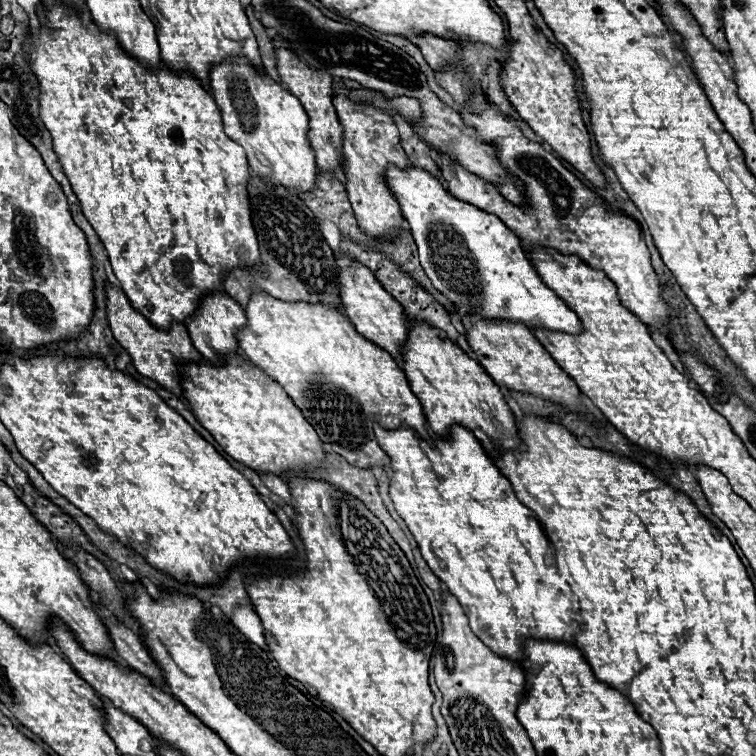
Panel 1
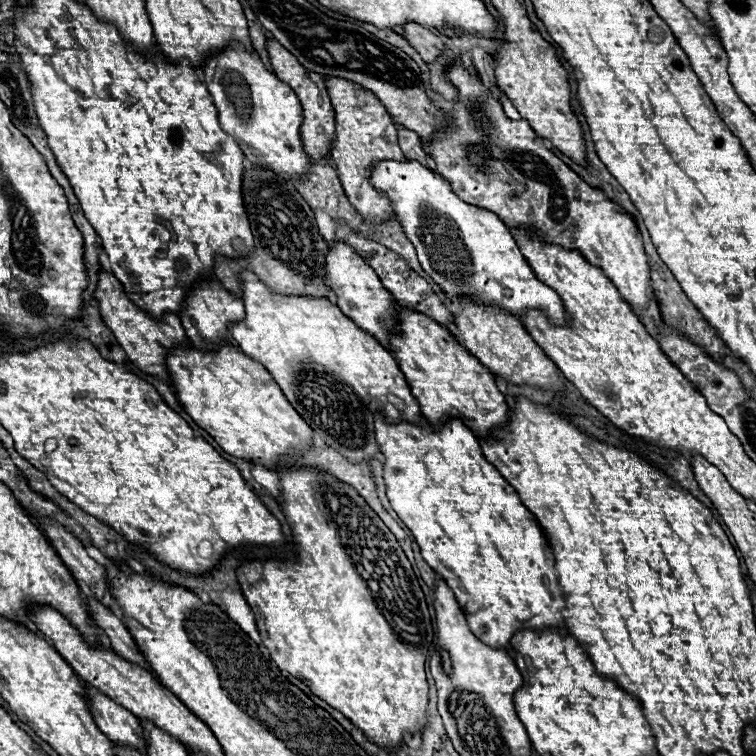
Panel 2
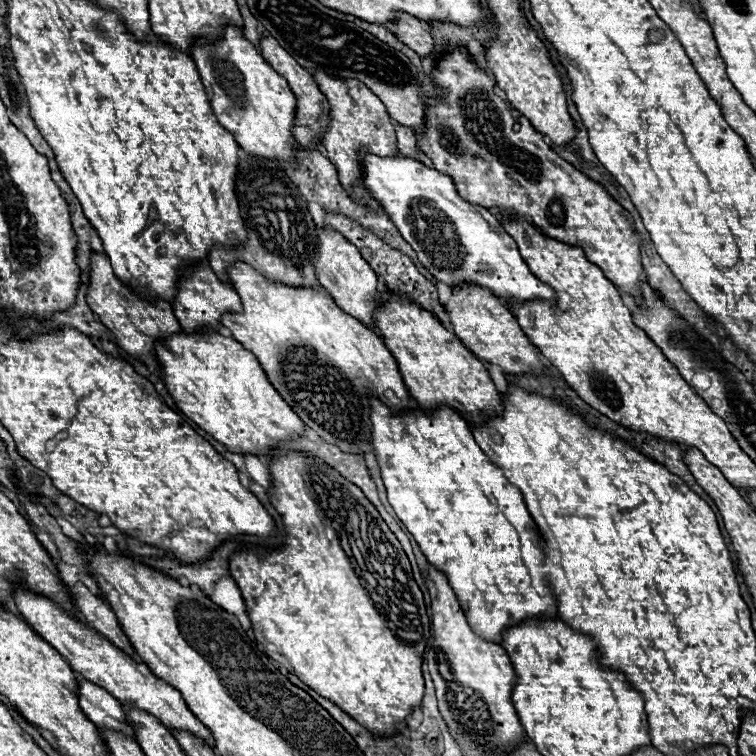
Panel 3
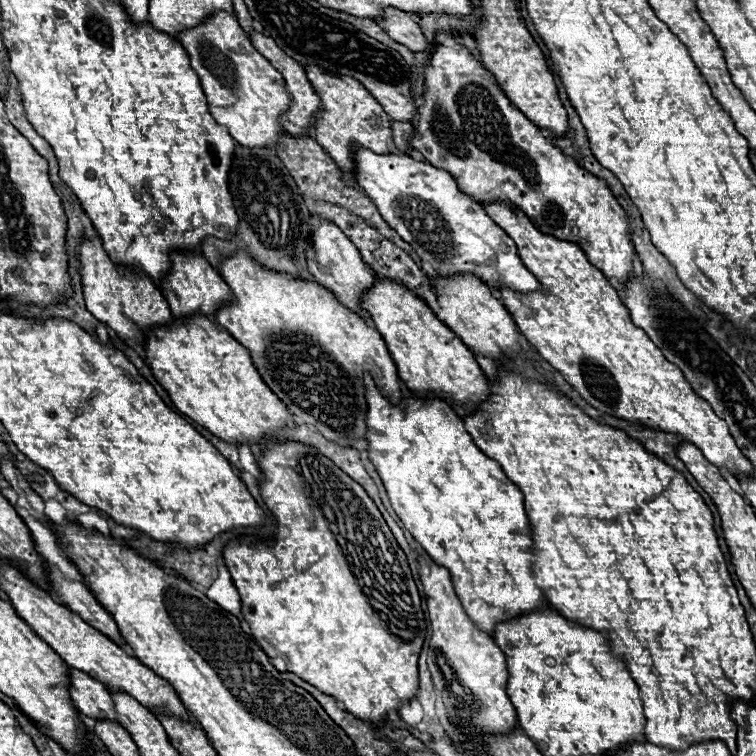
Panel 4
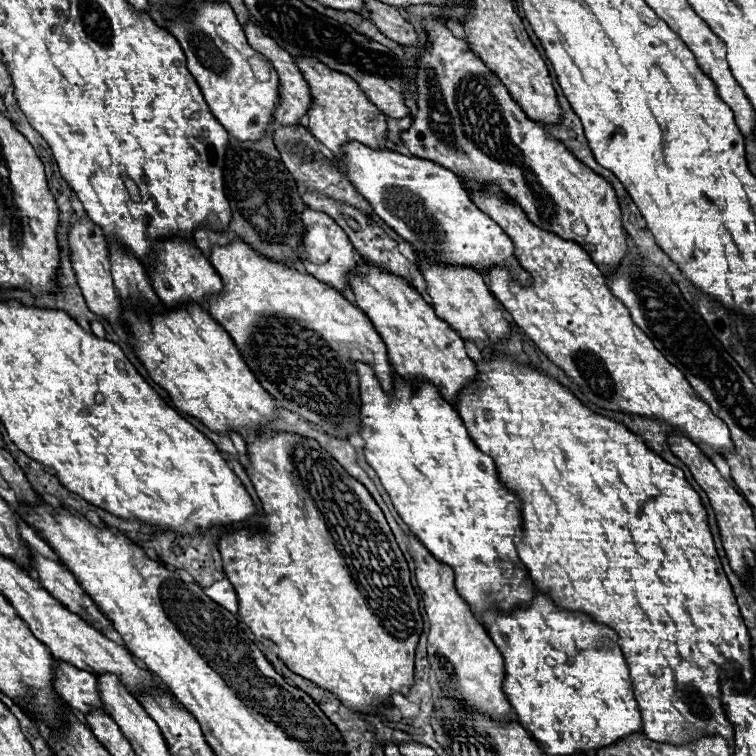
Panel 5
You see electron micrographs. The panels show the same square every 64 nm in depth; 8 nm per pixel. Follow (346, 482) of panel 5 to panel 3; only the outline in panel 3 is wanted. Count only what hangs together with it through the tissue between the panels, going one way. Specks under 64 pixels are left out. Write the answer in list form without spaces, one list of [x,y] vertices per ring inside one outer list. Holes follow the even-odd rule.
[[[286,452],[286,454],[272,456],[270,462],[268,462],[268,470],[270,470],[270,478],[272,478],[272,484],[270,484],[270,490],[268,490],[270,504],[282,516],[286,540],[276,550],[272,550],[270,554],[252,556],[252,552],[244,548],[244,550],[234,552],[230,556],[230,560],[228,560],[230,574],[236,580],[240,592],[242,592],[242,598],[244,598],[244,604],[246,604],[246,612],[248,612],[254,636],[264,646],[264,652],[272,660],[284,664],[304,684],[308,684],[320,696],[332,700],[346,714],[356,718],[356,722],[360,722],[362,726],[372,730],[372,734],[376,734],[376,736],[392,736],[392,734],[396,734],[398,724],[404,724],[406,716],[414,708],[418,708],[420,702],[422,702],[424,678],[422,678],[422,668],[420,666],[422,666],[422,654],[424,654],[424,648],[426,648],[426,640],[430,638],[430,618],[428,618],[428,612],[426,612],[426,606],[424,606],[422,592],[420,592],[418,584],[414,582],[408,556],[404,554],[400,542],[390,532],[390,528],[386,526],[386,522],[382,520],[378,510],[364,496],[364,492],[356,484],[346,480],[342,474],[338,474],[334,468],[330,468],[324,460],[308,456],[304,452]]]

